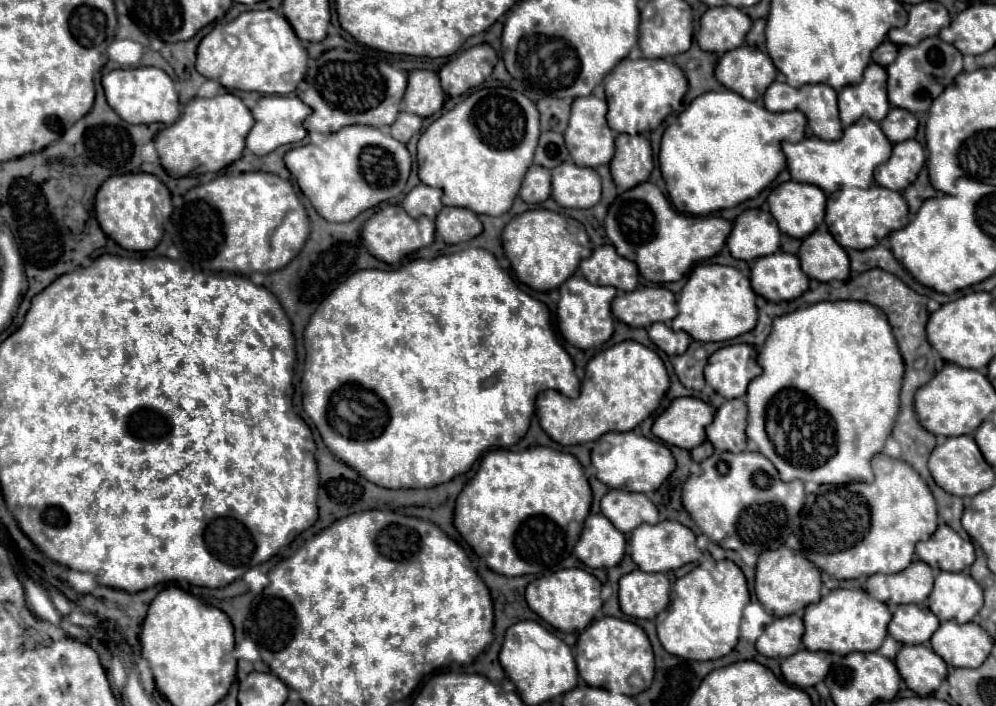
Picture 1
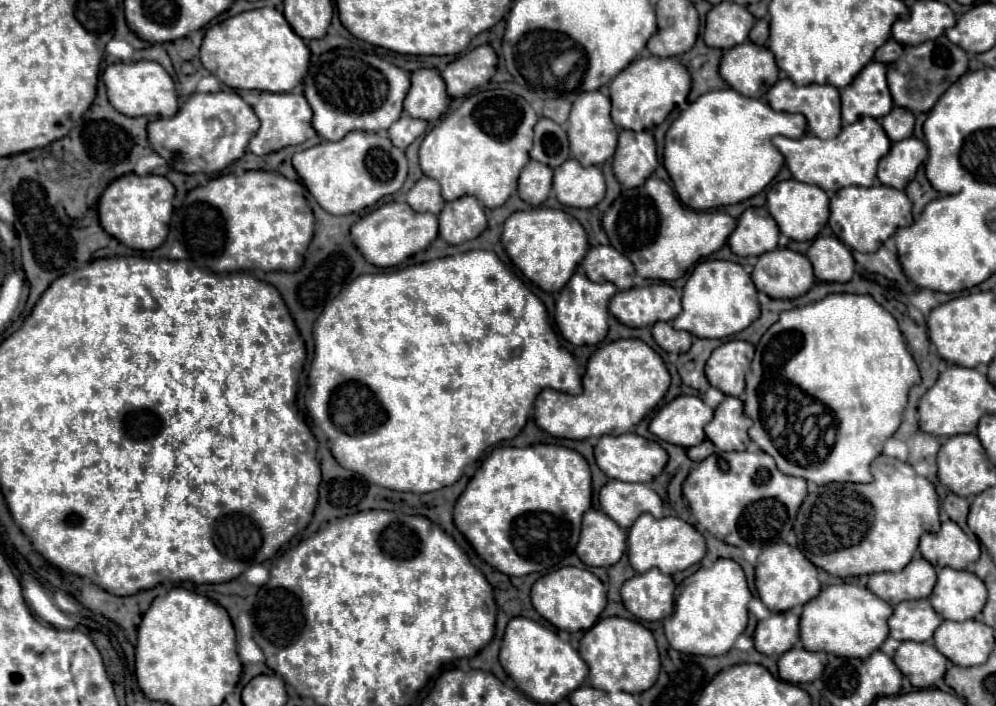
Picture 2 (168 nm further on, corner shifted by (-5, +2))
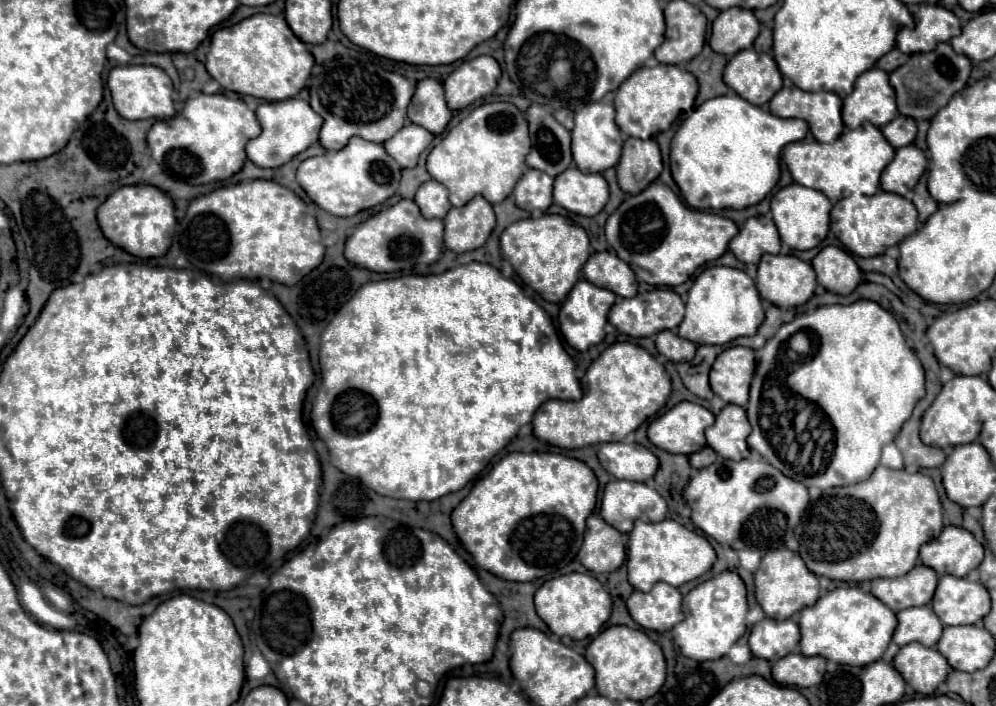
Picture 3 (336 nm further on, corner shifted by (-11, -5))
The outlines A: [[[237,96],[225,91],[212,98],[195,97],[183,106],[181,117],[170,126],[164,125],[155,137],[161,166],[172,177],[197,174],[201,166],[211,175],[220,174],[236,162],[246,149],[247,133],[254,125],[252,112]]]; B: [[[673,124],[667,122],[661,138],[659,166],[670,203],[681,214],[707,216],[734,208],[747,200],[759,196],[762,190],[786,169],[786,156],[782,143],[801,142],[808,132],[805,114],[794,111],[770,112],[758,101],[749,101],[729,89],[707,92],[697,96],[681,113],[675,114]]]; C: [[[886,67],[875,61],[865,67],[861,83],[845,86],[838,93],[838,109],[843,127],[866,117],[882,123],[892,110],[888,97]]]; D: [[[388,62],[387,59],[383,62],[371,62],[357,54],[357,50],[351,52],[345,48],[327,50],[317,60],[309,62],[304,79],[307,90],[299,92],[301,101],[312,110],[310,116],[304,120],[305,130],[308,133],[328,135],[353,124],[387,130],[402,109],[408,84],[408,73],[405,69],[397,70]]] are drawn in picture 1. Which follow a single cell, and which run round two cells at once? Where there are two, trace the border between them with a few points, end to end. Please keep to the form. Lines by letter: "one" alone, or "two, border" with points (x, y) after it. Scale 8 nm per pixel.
A: one
B: one
C: one
D: one

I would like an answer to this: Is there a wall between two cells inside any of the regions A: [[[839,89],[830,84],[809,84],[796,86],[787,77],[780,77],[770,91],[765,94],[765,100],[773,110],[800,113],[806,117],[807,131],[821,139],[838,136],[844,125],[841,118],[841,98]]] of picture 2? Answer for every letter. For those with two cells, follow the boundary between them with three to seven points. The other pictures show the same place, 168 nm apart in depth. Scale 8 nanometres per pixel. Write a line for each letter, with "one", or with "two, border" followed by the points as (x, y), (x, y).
A: one

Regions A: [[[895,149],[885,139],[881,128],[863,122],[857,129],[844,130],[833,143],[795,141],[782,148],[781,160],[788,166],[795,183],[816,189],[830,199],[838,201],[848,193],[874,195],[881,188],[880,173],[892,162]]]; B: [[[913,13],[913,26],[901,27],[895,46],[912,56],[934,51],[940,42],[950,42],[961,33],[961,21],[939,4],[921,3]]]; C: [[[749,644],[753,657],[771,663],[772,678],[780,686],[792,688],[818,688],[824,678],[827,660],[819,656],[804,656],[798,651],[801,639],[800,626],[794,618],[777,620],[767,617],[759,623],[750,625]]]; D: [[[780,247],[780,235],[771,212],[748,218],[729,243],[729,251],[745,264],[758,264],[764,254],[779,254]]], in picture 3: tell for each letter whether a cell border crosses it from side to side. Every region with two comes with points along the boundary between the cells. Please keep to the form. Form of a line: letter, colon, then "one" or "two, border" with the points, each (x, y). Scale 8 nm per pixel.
A: one
B: one
C: two, border (797, 651), (786, 654), (771, 664)
D: one

